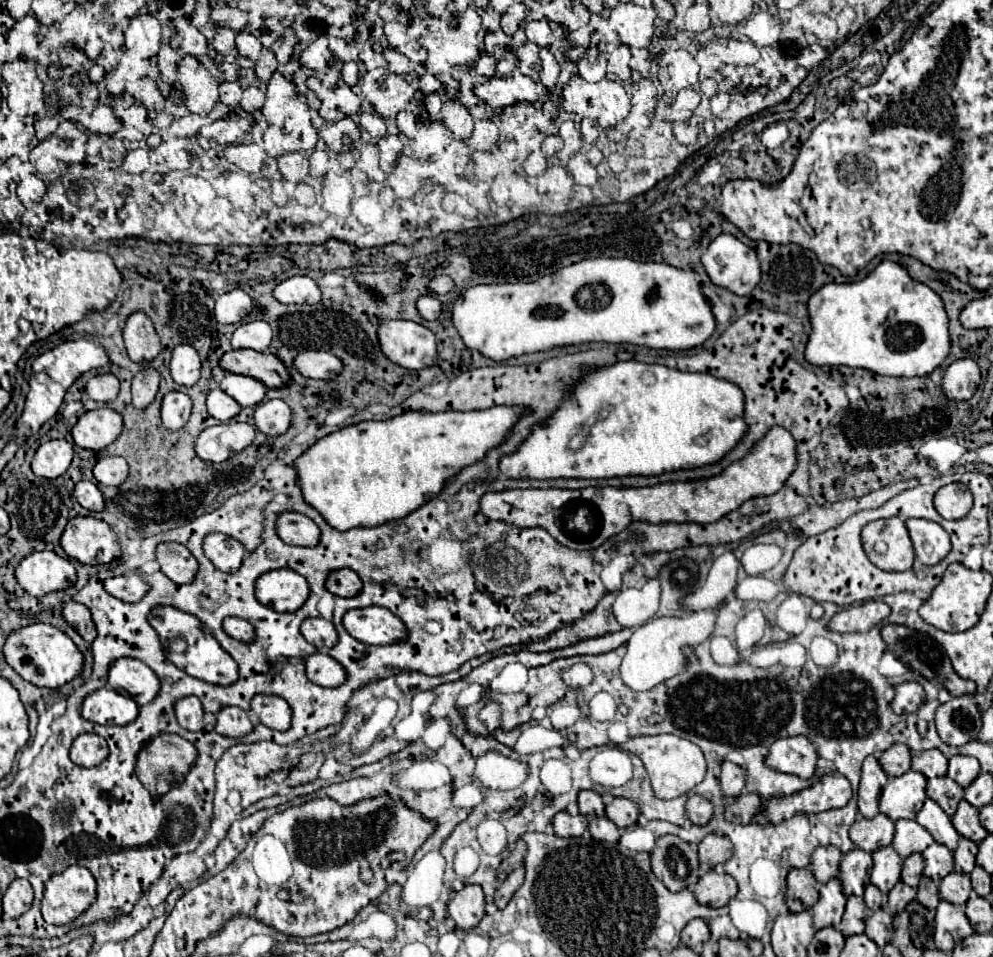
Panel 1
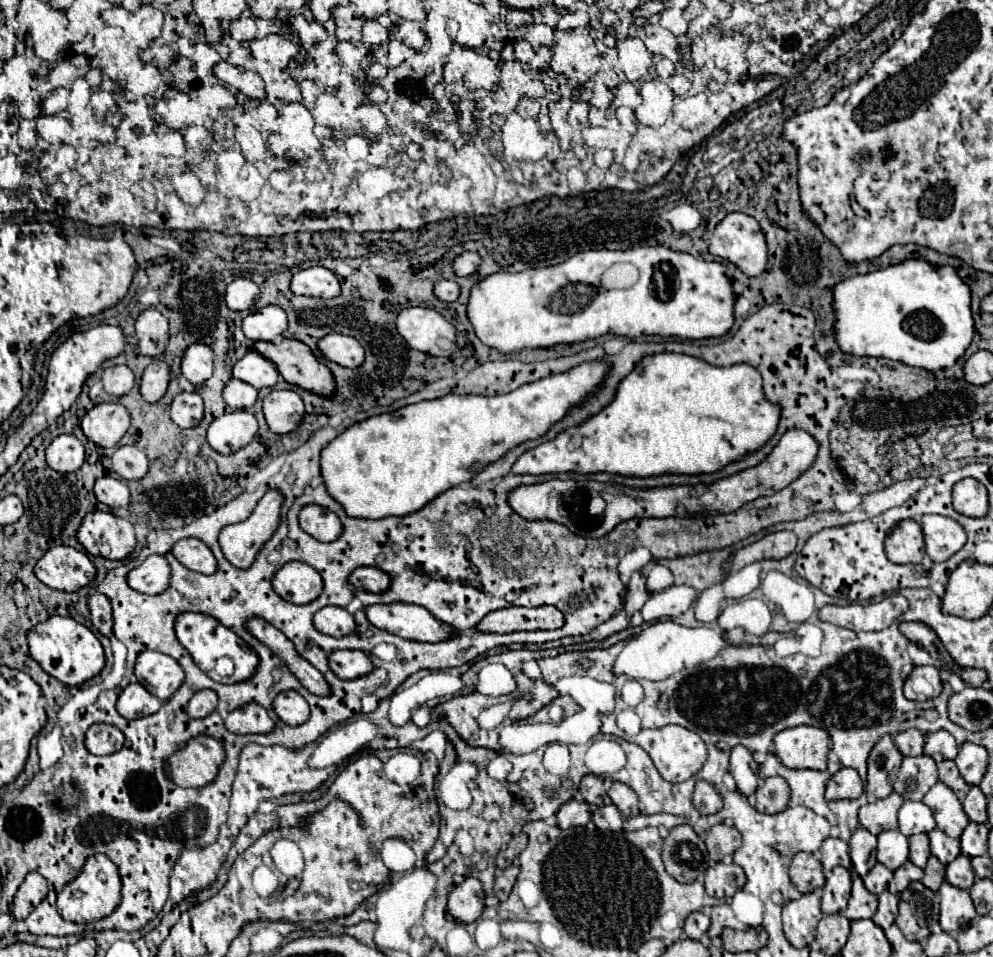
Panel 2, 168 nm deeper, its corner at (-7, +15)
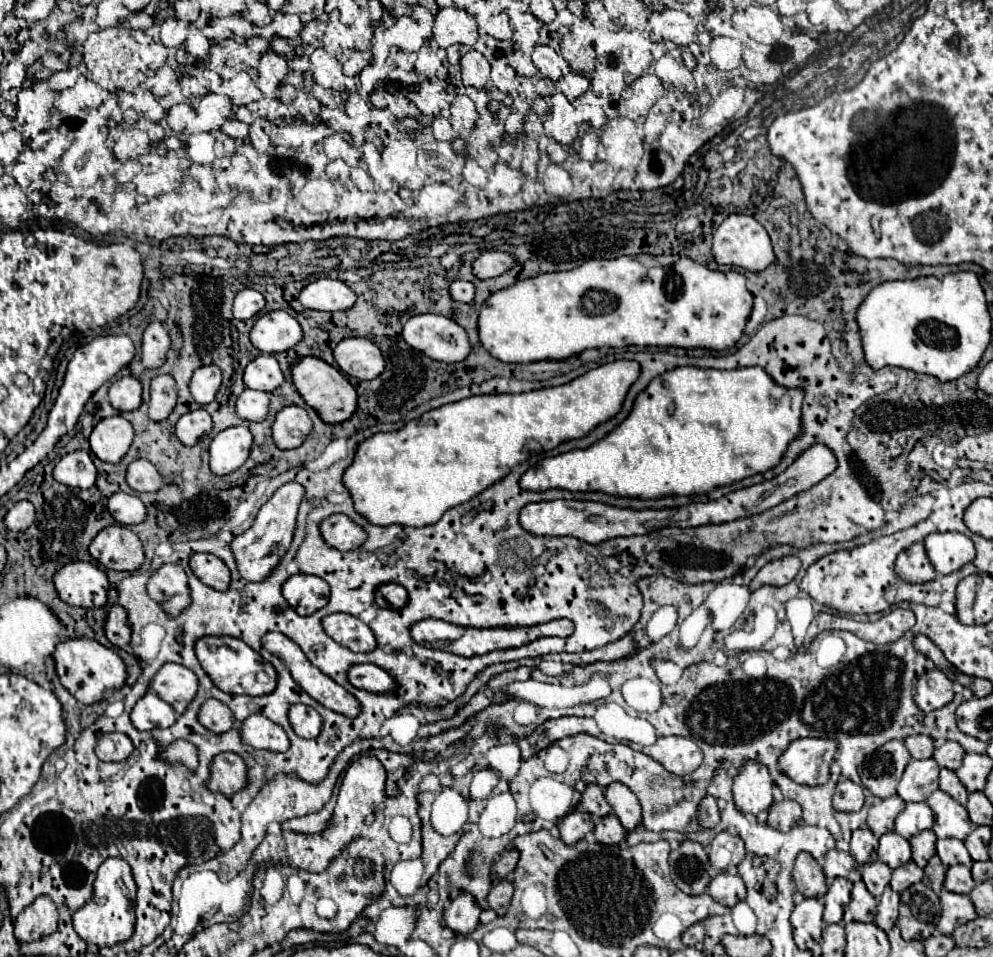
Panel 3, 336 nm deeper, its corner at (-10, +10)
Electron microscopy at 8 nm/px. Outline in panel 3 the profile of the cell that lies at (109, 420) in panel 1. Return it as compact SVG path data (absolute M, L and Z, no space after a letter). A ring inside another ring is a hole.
M123 415L101 419L89 437L91 451L107 463L117 463L133 441L133 425Z

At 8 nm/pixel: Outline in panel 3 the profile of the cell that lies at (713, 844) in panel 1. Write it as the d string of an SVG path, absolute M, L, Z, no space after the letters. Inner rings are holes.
M727 831L717 833L713 843L709 845L709 861L719 871L733 871L743 857L745 857L743 839Z

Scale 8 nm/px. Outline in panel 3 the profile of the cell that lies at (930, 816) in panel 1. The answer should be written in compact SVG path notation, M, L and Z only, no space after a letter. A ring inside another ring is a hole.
M935 791L927 799L927 805L935 813L935 825L933 831L937 837L955 837L955 839L967 839L969 833L975 829L971 823L967 809L959 805L951 795L945 791Z

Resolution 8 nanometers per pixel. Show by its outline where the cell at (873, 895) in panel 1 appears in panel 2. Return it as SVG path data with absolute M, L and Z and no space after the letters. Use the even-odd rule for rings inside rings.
M878 862L878 864L872 868L872 872L868 872L862 880L864 880L866 888L868 888L872 894L880 894L882 890L888 888L888 884L890 884L890 880L892 880L892 870L888 870L884 864Z

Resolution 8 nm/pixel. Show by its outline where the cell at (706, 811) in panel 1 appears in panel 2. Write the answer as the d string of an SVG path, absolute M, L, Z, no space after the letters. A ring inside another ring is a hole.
M696 782L694 788L694 808L700 814L716 814L722 808L722 796L708 782Z

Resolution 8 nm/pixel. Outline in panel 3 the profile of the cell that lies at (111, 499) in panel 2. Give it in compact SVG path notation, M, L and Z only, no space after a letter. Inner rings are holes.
M113 493L107 497L107 509L113 515L113 519L121 525L133 525L141 523L145 519L145 505L137 495L129 493Z

